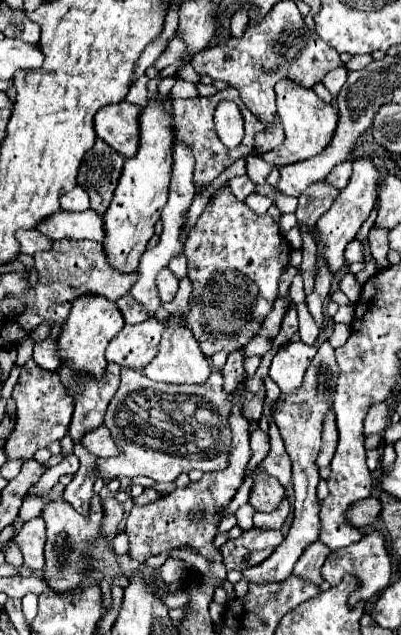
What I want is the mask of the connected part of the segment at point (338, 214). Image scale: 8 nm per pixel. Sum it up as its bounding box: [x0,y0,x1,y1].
[317,157,379,275]

